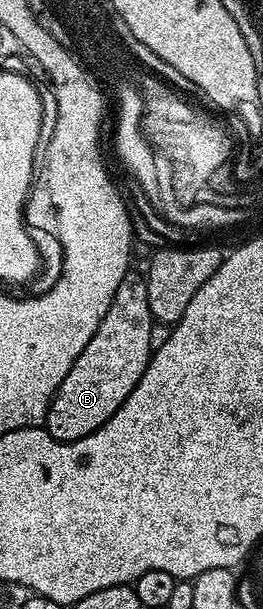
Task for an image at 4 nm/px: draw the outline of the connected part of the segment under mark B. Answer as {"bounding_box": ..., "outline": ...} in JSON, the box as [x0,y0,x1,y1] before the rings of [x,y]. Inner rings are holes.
{"bounding_box":[45,272,153,442],"outline":[[[128,272],[121,280],[121,284],[117,284],[117,292],[113,292],[109,312],[105,312],[97,332],[93,332],[93,340],[85,344],[85,352],[77,356],[73,368],[69,368],[69,376],[61,380],[61,388],[57,388],[51,407],[47,409],[45,428],[58,442],[76,442],[97,432],[97,428],[104,426],[117,412],[117,408],[121,408],[129,392],[133,392],[133,388],[141,380],[147,363],[151,361],[153,353],[151,326],[153,327],[153,319],[147,299],[147,284],[144,275]]]}

